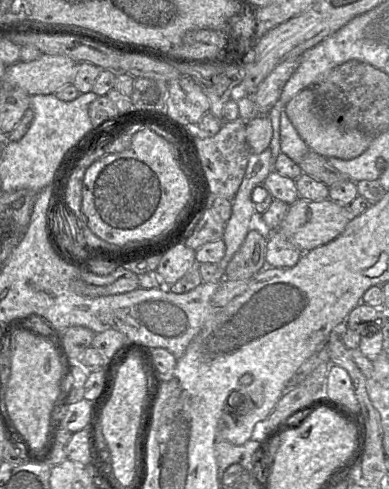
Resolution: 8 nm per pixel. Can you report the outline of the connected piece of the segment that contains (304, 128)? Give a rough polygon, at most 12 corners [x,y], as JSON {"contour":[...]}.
{"contour":[[313,88],[285,106],[310,150],[349,160],[372,137],[316,111]]}

